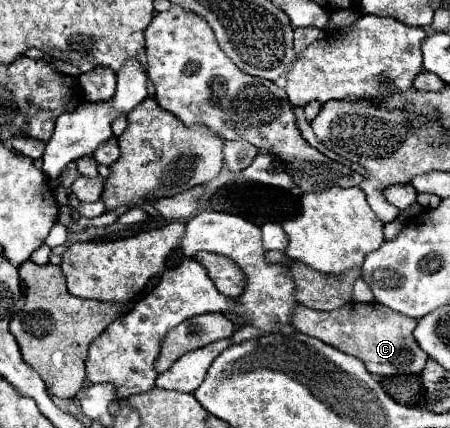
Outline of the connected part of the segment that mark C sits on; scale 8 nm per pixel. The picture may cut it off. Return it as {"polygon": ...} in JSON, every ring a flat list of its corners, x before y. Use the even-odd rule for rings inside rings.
{"polygon":[[347,303,335,311,313,311,299,305,293,313,293,327,297,331,317,337,357,359,363,359,367,371,381,377,423,371,427,355,413,337,415,325,415,319,409,319,407,315,401,315,381,303]]}

